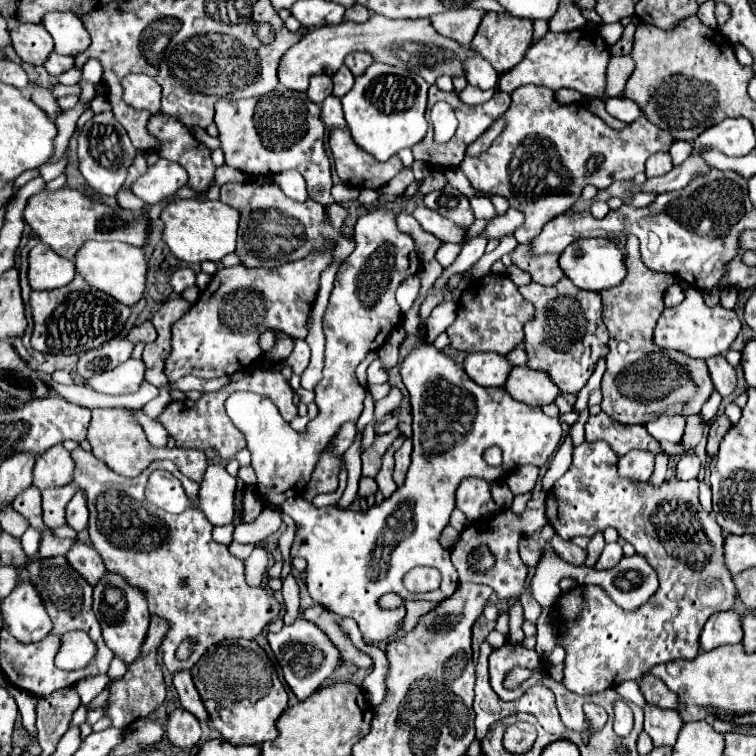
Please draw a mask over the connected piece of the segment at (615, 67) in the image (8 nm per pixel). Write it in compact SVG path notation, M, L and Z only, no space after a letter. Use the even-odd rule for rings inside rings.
M612 56L606 68L606 96L620 96L628 76L632 74L632 58L630 56Z

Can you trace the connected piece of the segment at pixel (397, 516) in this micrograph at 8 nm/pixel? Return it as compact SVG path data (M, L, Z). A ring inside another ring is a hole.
M422 344L416 348L408 358L402 362L400 368L402 382L410 392L412 404L412 464L408 468L404 484L390 496L384 498L380 504L368 510L368 514L354 512L354 510L340 510L336 506L316 508L312 502L304 498L288 498L280 508L298 524L296 538L292 542L292 556L300 556L308 562L306 566L306 586L310 596L324 604L328 610L350 616L356 620L362 636L366 642L380 642L394 634L400 626L400 620L406 614L406 608L400 606L396 610L382 610L378 608L378 598L386 592L396 592L404 600L444 600L458 588L458 574L450 562L450 552L444 550L438 542L442 528L448 524L450 512L454 510L454 492L458 484L468 478L482 478L486 482L504 480L510 472L524 464L542 466L556 450L562 426L558 418L546 416L538 406L528 406L524 402L512 400L512 396L504 388L480 388L472 382L466 372L446 354L436 350L432 344ZM486 446L498 446L504 454L504 462L494 468L482 460L482 452ZM414 566L434 566L442 574L442 584L434 592L426 594L412 594L402 586L402 576Z

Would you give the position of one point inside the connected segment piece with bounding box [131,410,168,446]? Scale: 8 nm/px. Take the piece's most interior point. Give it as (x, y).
(154, 432)

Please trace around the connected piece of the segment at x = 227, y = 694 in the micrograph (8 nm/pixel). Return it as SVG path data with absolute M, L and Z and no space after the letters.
M230 640L226 644L216 644L208 648L208 652L192 666L192 678L196 684L196 690L202 698L202 704L210 716L210 726L230 744L244 746L244 744L262 744L266 740L272 740L276 736L276 720L286 710L288 694L284 684L278 678L278 672L274 670L270 658L266 652L254 642L254 640Z

